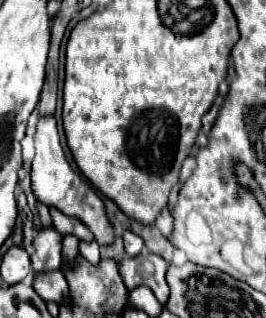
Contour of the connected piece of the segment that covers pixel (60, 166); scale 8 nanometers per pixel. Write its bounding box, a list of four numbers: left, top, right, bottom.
[32,116,114,246]

